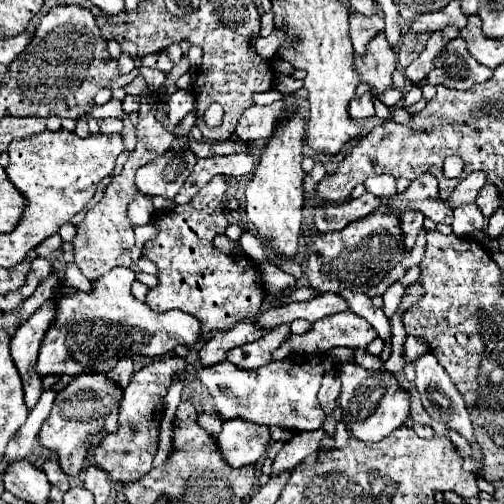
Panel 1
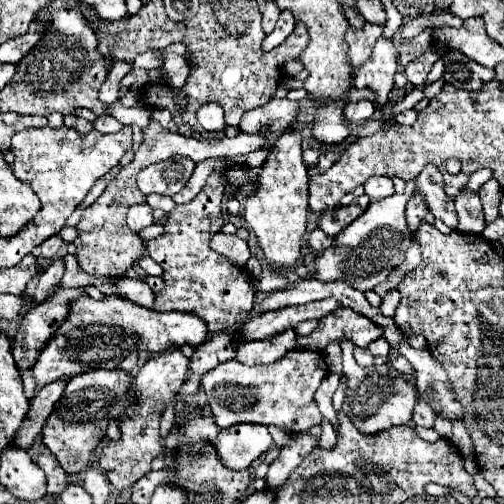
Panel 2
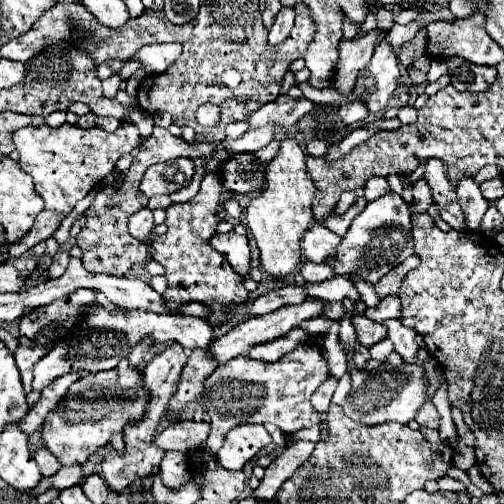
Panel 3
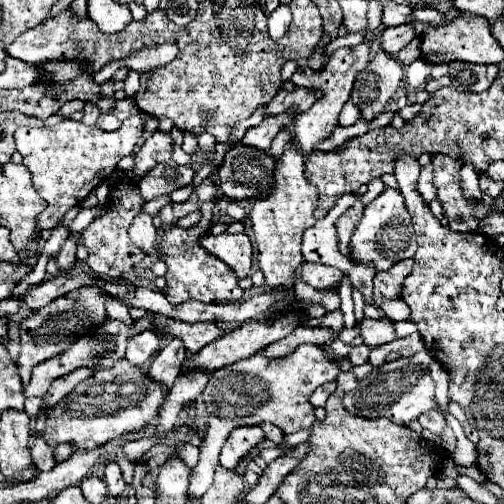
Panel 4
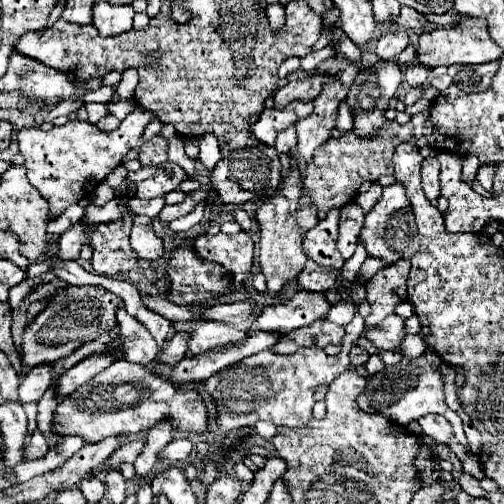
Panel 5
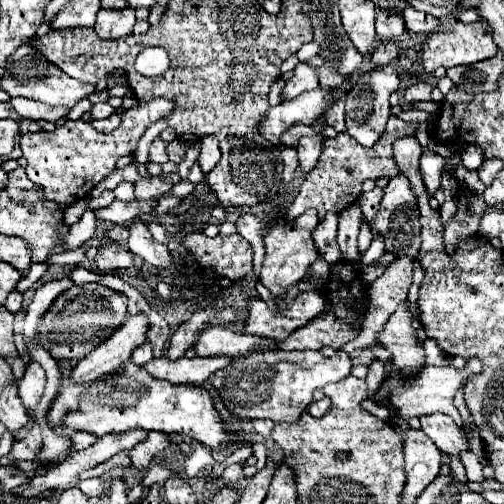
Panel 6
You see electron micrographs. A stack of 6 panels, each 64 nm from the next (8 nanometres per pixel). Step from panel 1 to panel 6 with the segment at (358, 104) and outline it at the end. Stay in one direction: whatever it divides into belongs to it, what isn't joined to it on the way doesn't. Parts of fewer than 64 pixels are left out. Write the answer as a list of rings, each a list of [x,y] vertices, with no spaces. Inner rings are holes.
[[[338,100],[330,112],[328,112],[328,124],[332,128],[336,128],[338,132],[344,132],[346,130],[346,122],[344,122],[344,100]]]

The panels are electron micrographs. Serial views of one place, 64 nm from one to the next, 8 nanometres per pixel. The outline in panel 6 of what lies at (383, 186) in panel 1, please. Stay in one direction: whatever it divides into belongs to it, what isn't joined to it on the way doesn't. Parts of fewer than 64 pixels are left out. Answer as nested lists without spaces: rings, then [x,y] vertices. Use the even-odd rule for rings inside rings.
[[[378,186],[374,190],[358,196],[358,204],[360,204],[366,220],[372,220],[372,216],[376,214],[376,208],[380,208],[380,200],[382,200],[382,188],[378,188]]]

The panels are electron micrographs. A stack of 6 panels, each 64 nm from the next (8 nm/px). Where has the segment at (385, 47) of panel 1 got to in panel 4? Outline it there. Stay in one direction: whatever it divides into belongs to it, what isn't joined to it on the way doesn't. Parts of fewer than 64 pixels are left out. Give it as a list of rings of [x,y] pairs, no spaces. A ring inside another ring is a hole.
[[[378,50],[372,62],[356,76],[350,100],[362,110],[362,118],[372,120],[384,112],[386,102],[394,96],[402,80],[402,66],[394,56]]]

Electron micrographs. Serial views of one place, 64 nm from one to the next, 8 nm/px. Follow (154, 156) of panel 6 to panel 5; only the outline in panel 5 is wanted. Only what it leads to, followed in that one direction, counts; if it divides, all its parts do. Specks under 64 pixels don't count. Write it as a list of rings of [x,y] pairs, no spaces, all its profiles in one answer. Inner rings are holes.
[[[160,134],[144,142],[138,150],[138,162],[142,166],[160,166],[166,160],[168,160],[168,140]]]

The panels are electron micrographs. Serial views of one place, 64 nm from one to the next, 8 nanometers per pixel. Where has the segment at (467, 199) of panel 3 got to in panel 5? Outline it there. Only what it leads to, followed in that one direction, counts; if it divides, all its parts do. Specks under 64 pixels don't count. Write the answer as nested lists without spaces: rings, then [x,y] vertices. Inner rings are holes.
[[[466,156],[464,158],[464,168],[462,168],[462,180],[466,184],[472,184],[476,180],[476,172],[478,172],[478,166],[476,164],[476,156]]]

